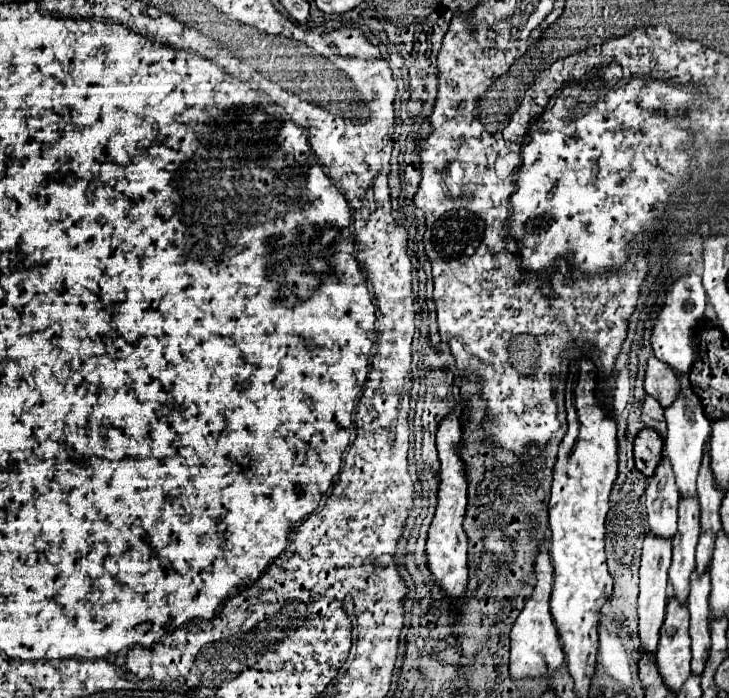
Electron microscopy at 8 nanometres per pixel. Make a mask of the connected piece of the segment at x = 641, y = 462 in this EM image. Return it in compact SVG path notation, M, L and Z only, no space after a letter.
M648 428L640 430L634 440L634 460L636 460L636 468L642 474L652 476L654 468L662 460L662 436Z

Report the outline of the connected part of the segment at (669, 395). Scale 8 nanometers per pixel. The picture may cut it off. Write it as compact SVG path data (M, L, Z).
M658 358L648 360L646 368L646 380L644 390L660 402L662 408L668 408L670 402L674 402L680 396L680 380L674 370L670 370L668 364L660 362Z

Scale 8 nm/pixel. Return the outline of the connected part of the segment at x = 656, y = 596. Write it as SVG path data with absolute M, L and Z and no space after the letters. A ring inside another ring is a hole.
M646 536L642 548L642 564L640 564L640 596L638 596L638 636L640 636L640 654L656 654L658 648L658 632L666 614L668 604L668 568L672 558L670 540L662 540L656 536Z

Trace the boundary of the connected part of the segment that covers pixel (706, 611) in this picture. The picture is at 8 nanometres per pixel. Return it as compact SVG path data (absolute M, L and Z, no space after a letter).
M696 572L690 578L690 596L688 596L688 610L690 610L690 636L692 636L692 674L702 676L704 664L710 652L710 608L708 608L708 594L710 594L710 576L708 572L698 576Z

